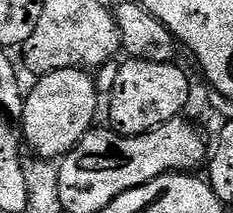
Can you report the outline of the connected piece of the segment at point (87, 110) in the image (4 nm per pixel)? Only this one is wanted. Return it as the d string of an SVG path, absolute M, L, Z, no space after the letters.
M62 68L61 70L52 70L49 74L40 74L35 79L32 91L27 91L24 99L24 111L22 112L22 138L33 150L37 159L60 160L75 148L82 136L86 136L89 130L93 129L96 118L96 109L101 109L102 94L96 91L96 82L91 78L89 71L84 68Z

